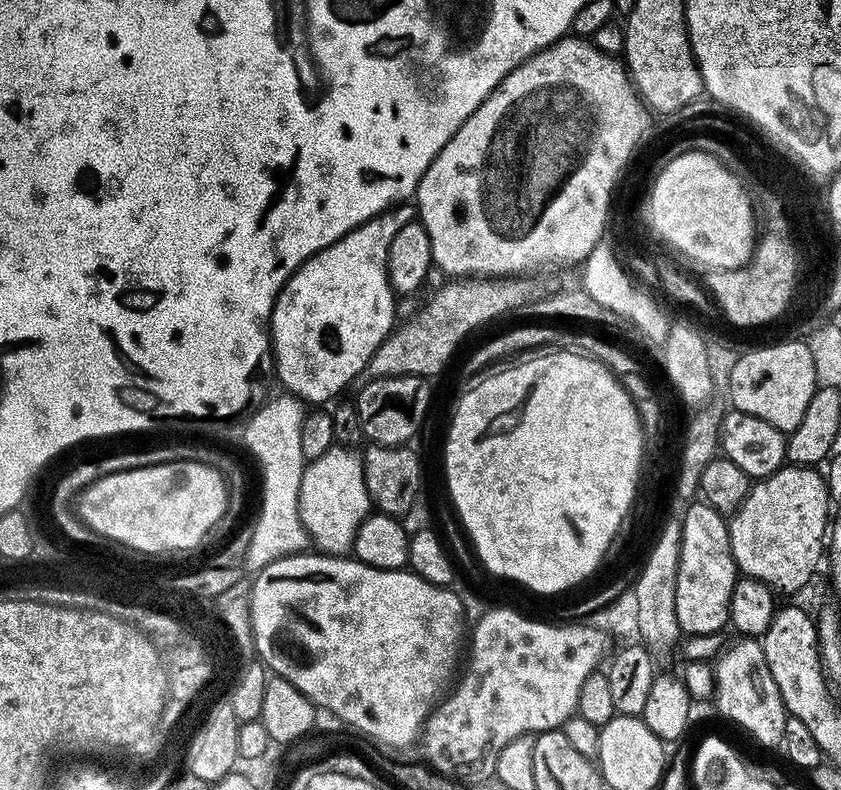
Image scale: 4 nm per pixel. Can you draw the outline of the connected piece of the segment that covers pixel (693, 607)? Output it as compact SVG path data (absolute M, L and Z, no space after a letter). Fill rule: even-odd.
M703 502L692 505L693 508L683 514L680 521L680 561L677 563L676 585L672 590L671 602L681 633L701 636L707 632L719 633L720 627L729 623L728 604L738 579L738 569L732 562L725 541L716 540L716 531L722 528L717 513Z

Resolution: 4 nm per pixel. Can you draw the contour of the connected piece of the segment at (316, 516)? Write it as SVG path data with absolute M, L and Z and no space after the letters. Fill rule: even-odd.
M333 446L318 458L307 461L300 473L296 506L311 547L320 554L344 556L352 547L358 526L370 512L360 456L347 447Z

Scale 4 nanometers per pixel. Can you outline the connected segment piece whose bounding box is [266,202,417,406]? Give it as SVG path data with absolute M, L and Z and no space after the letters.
M408 202L379 212L365 224L360 224L305 260L280 289L276 301L272 303L266 331L270 337L270 360L276 363L276 376L288 387L285 389L291 395L309 405L312 403L312 406L323 405L320 404L323 400L338 395L359 372L363 373L367 369L368 359L394 328L392 315L396 312L397 297L388 282L390 242L394 242L394 234L398 234L402 226L416 219L416 209Z

